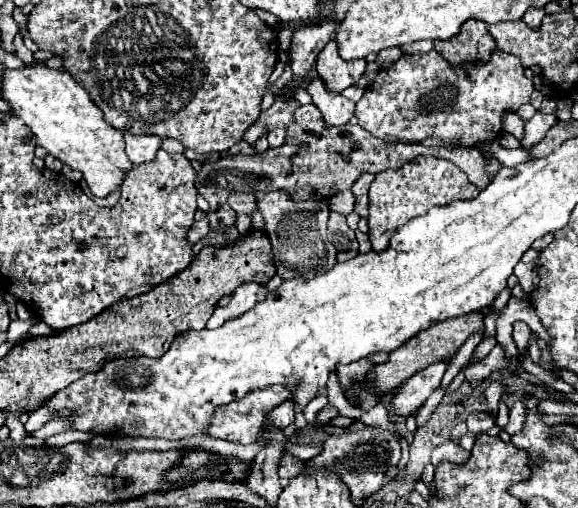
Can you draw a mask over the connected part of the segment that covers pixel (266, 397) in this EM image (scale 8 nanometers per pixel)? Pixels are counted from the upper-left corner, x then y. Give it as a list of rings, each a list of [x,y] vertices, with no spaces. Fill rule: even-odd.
[[[273,384],[273,386],[261,388],[261,390],[253,390],[245,398],[241,398],[237,402],[231,402],[229,406],[219,406],[213,412],[213,418],[209,422],[207,434],[215,436],[215,438],[221,438],[221,440],[229,440],[229,442],[251,444],[251,442],[255,442],[259,438],[259,432],[263,428],[263,422],[265,422],[267,414],[273,408],[277,408],[279,404],[283,404],[285,400],[289,400],[291,396],[293,396],[293,392],[285,384]]]

